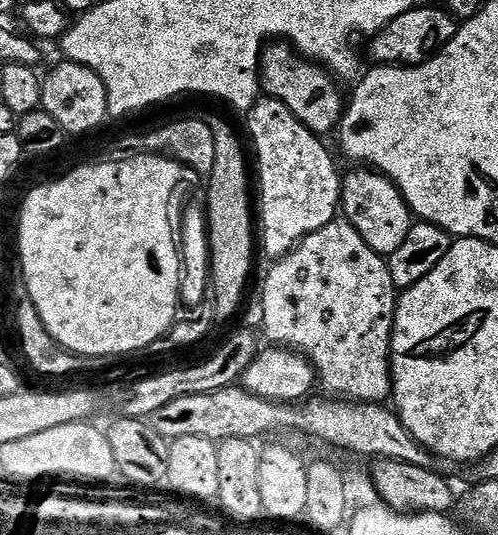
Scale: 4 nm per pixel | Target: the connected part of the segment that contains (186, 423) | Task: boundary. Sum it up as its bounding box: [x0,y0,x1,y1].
[153,385,441,471]

